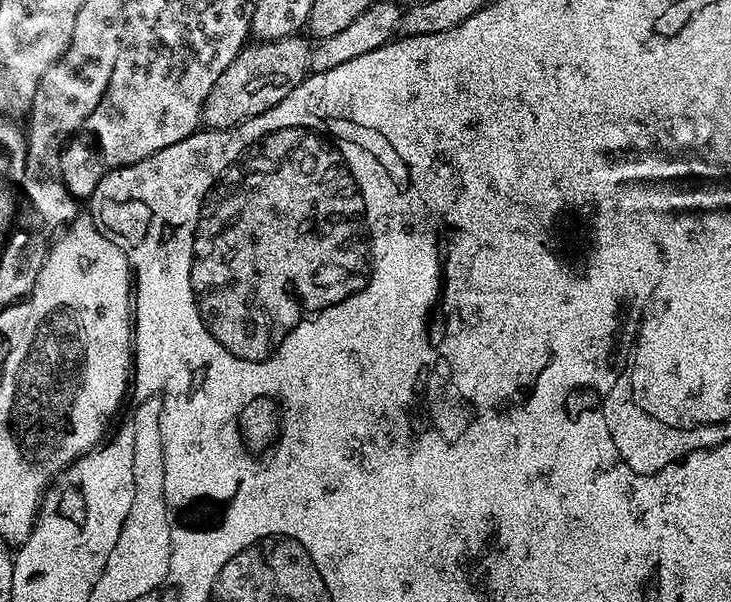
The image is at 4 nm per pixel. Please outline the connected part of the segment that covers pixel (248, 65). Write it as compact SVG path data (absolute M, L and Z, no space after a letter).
M297 34L245 46L238 58L234 58L234 62L222 70L218 82L214 82L214 90L210 90L204 103L203 127L208 130L236 128L250 118L258 118L258 114L266 114L266 110L278 106L278 102L282 102L282 98L286 98L286 94L290 94L290 90L298 87L309 75L312 48L302 37Z

